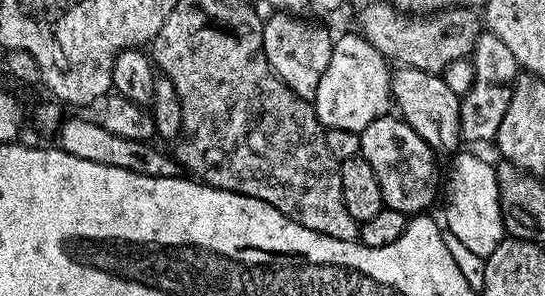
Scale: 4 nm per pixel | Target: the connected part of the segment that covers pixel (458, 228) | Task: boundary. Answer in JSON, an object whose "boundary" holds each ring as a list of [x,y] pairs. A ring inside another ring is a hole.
{"boundary":[[[461,152],[452,158],[455,159],[450,166],[448,186],[446,188],[445,185],[444,188],[447,224],[445,227],[456,235],[464,246],[479,250],[482,259],[486,259],[506,238],[502,206],[499,202],[499,183],[496,182],[496,166],[472,152]]]}

